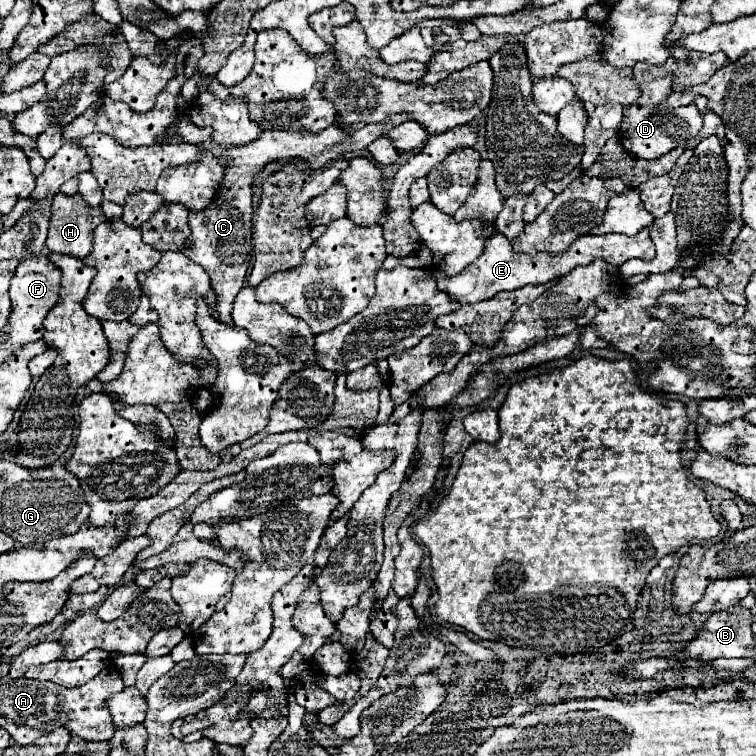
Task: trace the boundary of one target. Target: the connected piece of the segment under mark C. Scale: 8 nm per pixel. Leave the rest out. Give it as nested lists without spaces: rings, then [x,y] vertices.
[[[398,113],[392,115],[386,121],[380,121],[376,125],[364,125],[362,129],[354,133],[346,133],[338,123],[330,125],[324,131],[310,133],[310,131],[264,131],[264,135],[250,145],[244,147],[232,147],[226,151],[226,173],[224,173],[224,191],[220,195],[224,207],[208,207],[204,215],[190,215],[190,247],[184,251],[194,263],[198,263],[208,275],[210,275],[210,285],[218,297],[216,301],[216,313],[218,319],[226,325],[234,325],[232,321],[232,303],[236,293],[244,287],[246,275],[248,275],[248,265],[250,265],[250,255],[252,255],[252,177],[260,171],[270,161],[280,161],[280,159],[292,159],[300,157],[310,161],[314,169],[326,165],[326,161],[336,159],[340,153],[350,151],[354,145],[356,149],[366,149],[374,139],[384,135],[386,131],[392,131],[394,127],[402,125],[404,121],[412,121],[414,117],[410,113]]]

